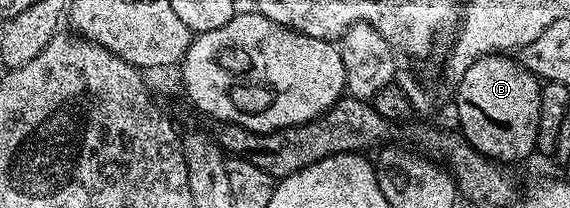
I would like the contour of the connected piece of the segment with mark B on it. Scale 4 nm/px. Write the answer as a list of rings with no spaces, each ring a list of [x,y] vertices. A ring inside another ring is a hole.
[[[492,54],[482,56],[480,60],[475,60],[473,66],[469,66],[469,70],[465,70],[465,74],[461,78],[459,84],[454,85],[455,92],[455,112],[459,115],[458,131],[467,139],[476,150],[483,156],[489,157],[496,162],[507,162],[503,160],[523,160],[530,152],[536,151],[535,143],[537,142],[537,118],[541,114],[541,81],[538,76],[532,74],[528,68],[523,67],[518,61],[511,62],[508,55]]]

